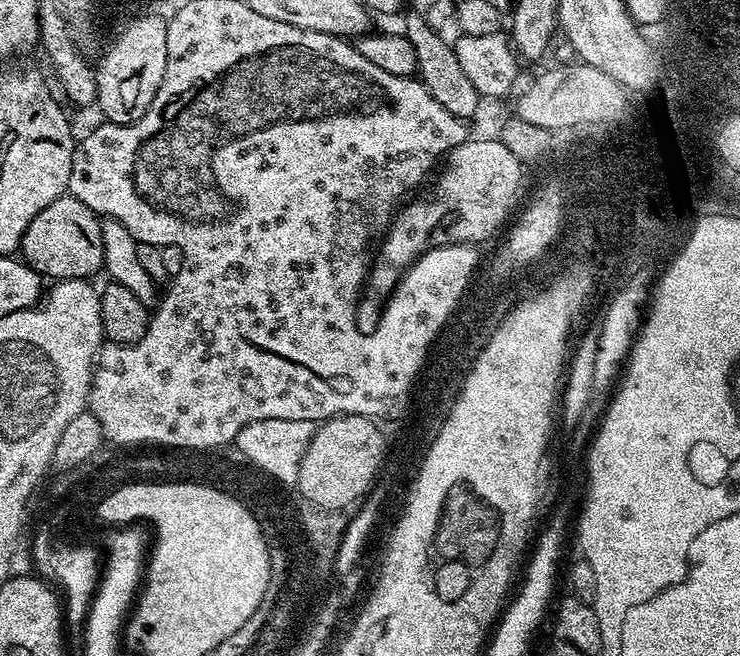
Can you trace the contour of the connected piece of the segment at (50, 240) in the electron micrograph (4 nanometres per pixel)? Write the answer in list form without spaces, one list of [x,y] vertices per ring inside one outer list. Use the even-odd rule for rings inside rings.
[[[70,194],[59,196],[30,226],[20,243],[19,255],[41,277],[57,280],[88,280],[104,266],[104,247],[102,246],[102,220]]]

